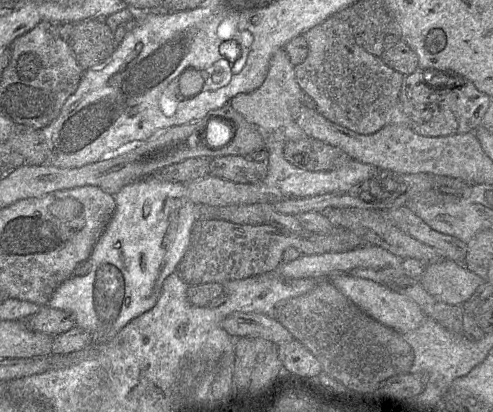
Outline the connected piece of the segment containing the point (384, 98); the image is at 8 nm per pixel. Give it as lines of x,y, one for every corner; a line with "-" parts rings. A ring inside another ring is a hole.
335,15
312,27
303,36
309,51
306,59
295,66
295,76
303,93
314,101
316,110
326,119
359,134
373,134
385,127
398,100
405,76
385,64
381,57
372,55
359,46
349,23

